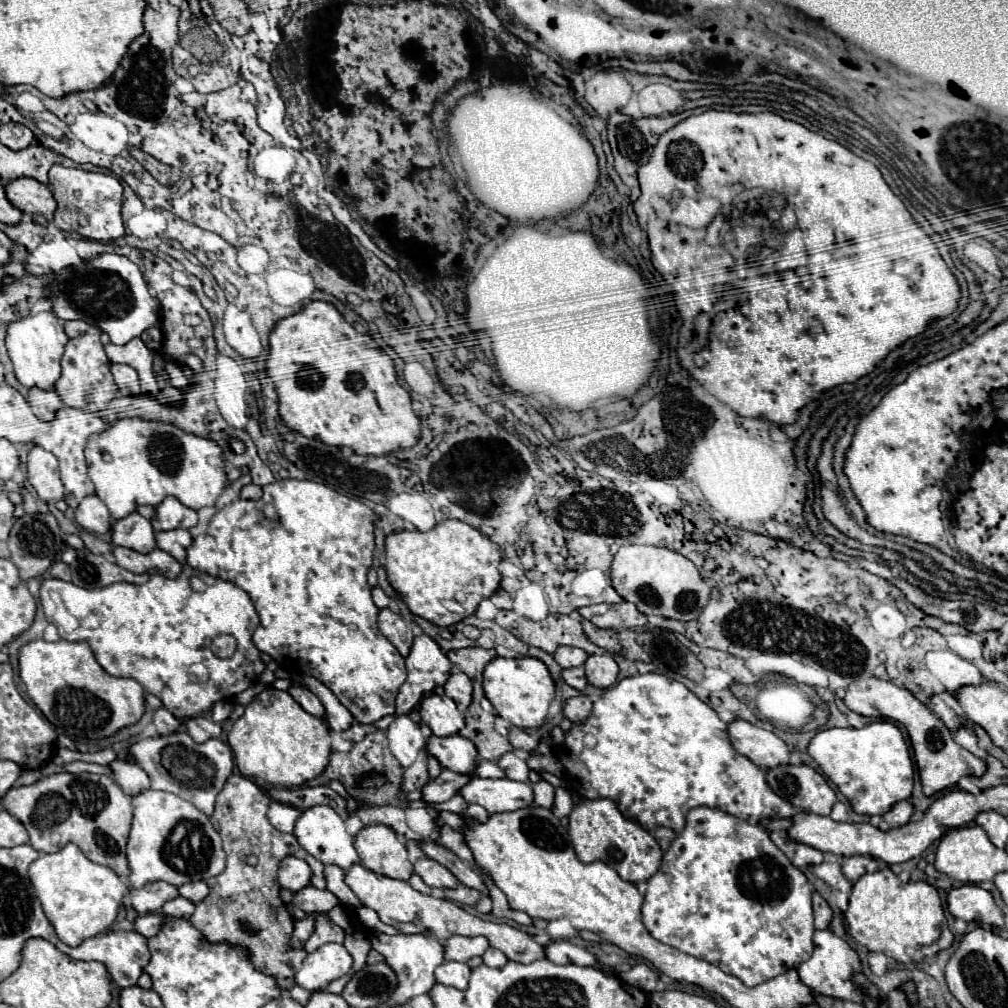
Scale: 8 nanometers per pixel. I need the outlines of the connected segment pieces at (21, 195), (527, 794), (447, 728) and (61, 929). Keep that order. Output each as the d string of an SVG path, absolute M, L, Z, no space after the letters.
M19 177L9 181L5 185L5 195L13 207L31 215L41 225L47 225L57 209L57 203L49 187L29 177Z
M471 779L459 789L459 795L467 803L477 803L493 813L517 811L533 803L533 791L529 783L519 783L511 779Z
M431 695L423 699L419 705L419 715L437 737L455 735L465 727L463 715L459 713L455 701L447 695Z
M73 843L65 845L57 853L39 855L39 859L29 867L29 879L47 919L55 927L59 939L69 947L77 947L83 939L107 931L119 913L121 899L129 891L129 887L109 867L89 861Z

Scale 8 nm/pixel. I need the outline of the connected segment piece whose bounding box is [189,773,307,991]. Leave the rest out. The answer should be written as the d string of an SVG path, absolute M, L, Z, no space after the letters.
M233 773L215 801L215 811L209 817L223 839L227 867L221 875L207 881L209 895L197 905L189 923L203 933L209 943L227 943L243 947L257 971L271 975L281 991L295 985L295 971L305 959L305 949L291 947L293 917L279 895L277 869L279 861L295 855L299 843L293 835L277 831L267 821L269 797L247 777Z

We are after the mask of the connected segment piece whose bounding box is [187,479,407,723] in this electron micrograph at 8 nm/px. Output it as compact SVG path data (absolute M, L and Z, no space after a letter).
M283 479L283 481L275 481L271 485L263 487L263 497L257 501L245 501L245 499L237 499L229 505L225 505L223 509L219 509L209 525L207 531L197 535L187 551L187 563L207 575L219 577L223 581L231 581L237 587L241 587L253 601L257 613L259 613L259 625L253 633L253 642L260 652L270 655L275 661L280 657L280 661L287 660L285 656L289 653L291 659L297 661L297 665L301 667L301 671L305 675L311 675L315 679L319 679L325 687L329 687L333 691L333 695L351 711L351 715L355 717L357 723L375 723L377 719L385 717L385 715L393 715L395 713L395 697L399 693L399 687L405 683L407 671L405 671L405 659L399 655L399 651L379 633L377 629L377 615L379 609L375 607L373 599L371 599L371 589L367 585L367 571L371 569L371 559L373 559L373 549L375 549L375 541L373 541L373 511L359 503L357 499L345 497L333 489L329 489L323 483L315 483L315 481L299 481L299 479Z

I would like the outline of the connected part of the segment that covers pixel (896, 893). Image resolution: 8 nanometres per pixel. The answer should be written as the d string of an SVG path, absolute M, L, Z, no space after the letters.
M889 869L863 875L853 883L845 921L853 939L869 947L869 951L883 953L899 963L907 963L911 959L919 962L939 953L941 949L951 947L953 943L953 933L947 927L937 889L927 881L901 883L899 877Z

